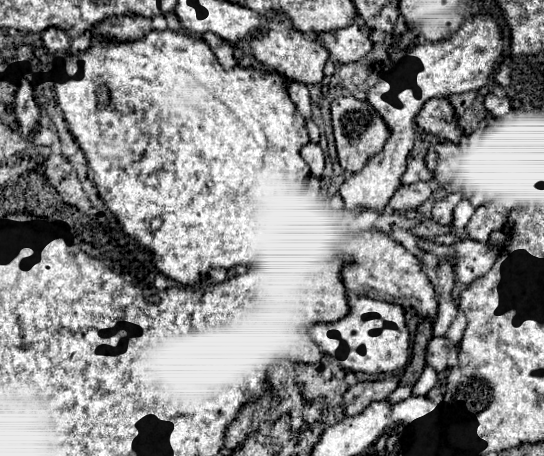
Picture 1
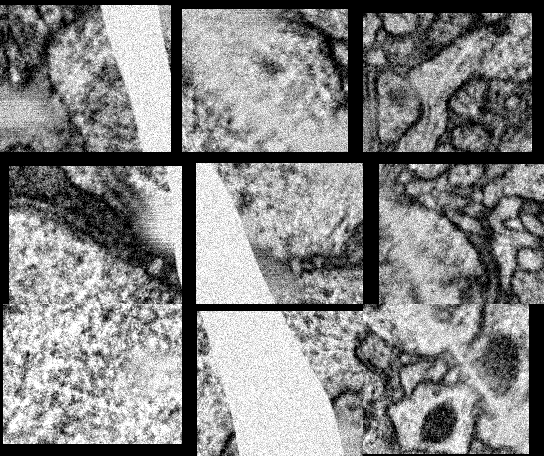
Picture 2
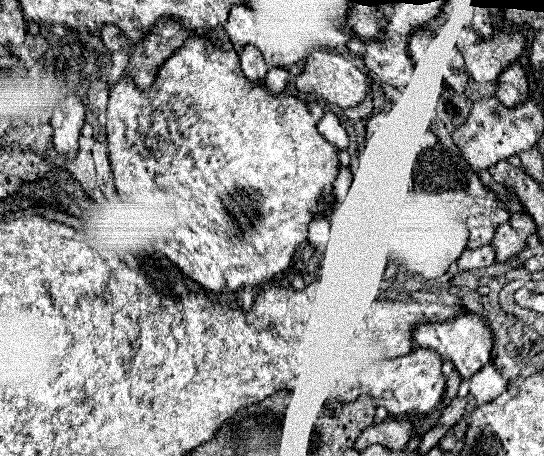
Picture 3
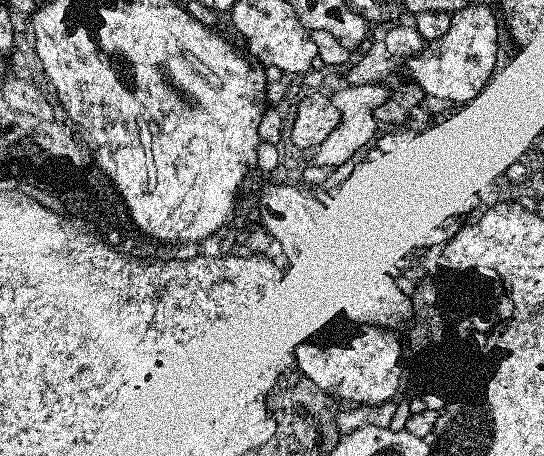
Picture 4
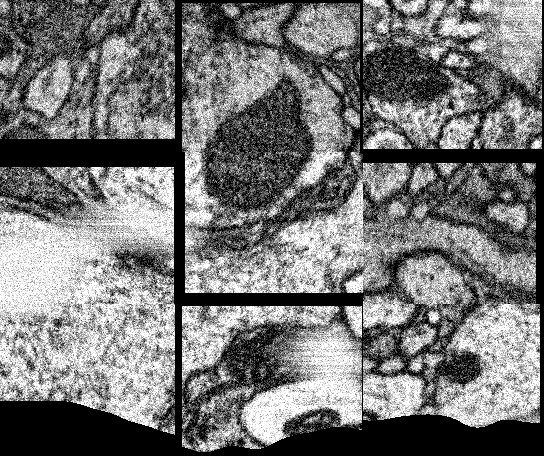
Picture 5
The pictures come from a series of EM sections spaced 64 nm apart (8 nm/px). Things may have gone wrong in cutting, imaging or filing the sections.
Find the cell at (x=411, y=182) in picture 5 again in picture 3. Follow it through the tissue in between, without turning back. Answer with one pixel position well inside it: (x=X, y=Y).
(x=473, y=259)

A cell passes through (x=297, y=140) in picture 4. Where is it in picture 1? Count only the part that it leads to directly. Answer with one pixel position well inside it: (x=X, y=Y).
(x=360, y=133)

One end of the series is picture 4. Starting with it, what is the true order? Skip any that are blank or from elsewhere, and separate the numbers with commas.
4, 2, 1, 3, 5

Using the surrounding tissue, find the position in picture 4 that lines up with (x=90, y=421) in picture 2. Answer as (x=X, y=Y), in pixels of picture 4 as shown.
(x=59, y=440)

